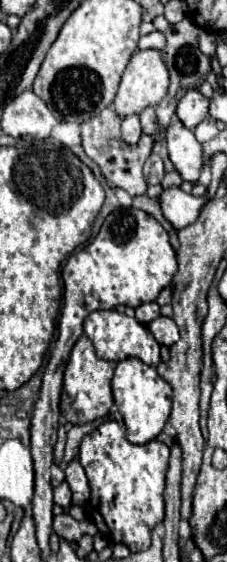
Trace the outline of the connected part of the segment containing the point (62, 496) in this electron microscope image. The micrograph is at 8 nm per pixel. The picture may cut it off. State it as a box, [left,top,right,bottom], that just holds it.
[54,481,72,509]

